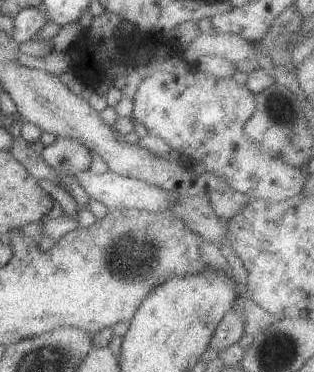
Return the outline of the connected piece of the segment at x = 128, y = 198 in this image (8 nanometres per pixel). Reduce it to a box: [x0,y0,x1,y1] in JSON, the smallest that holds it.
[73,169,169,213]

